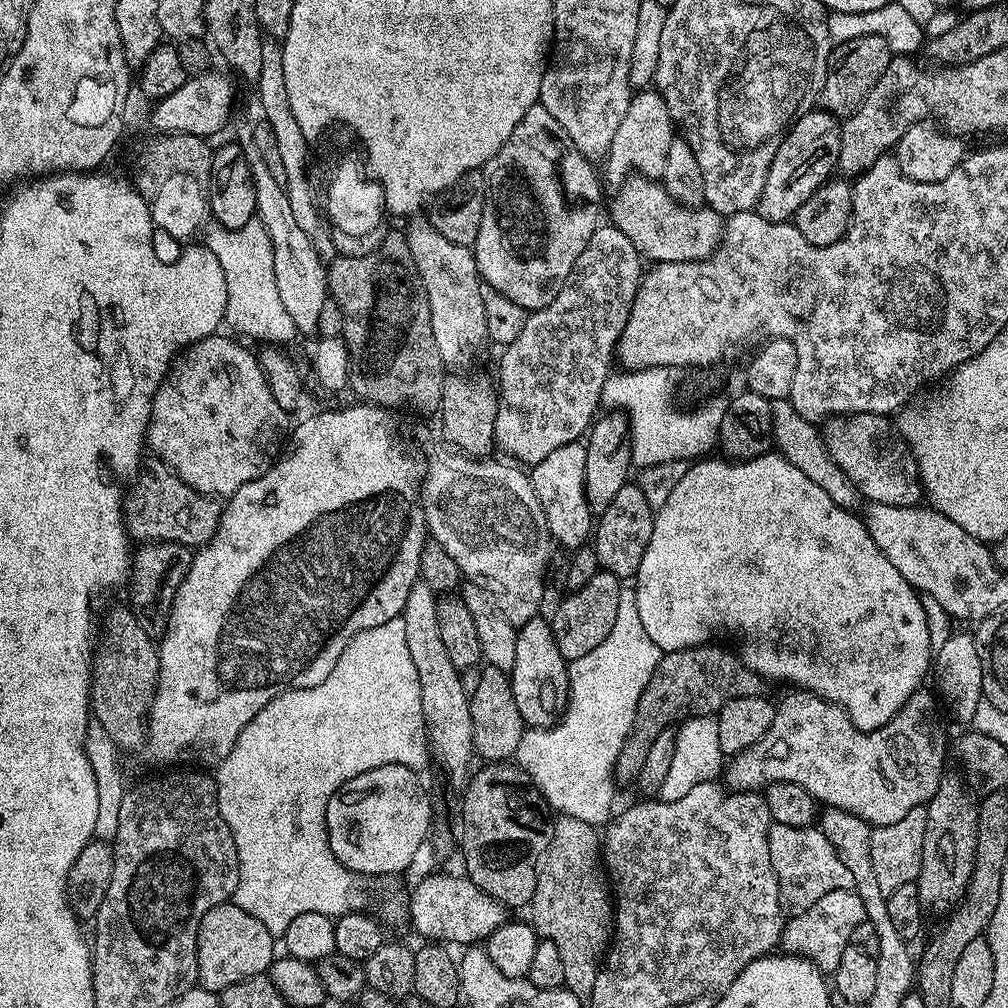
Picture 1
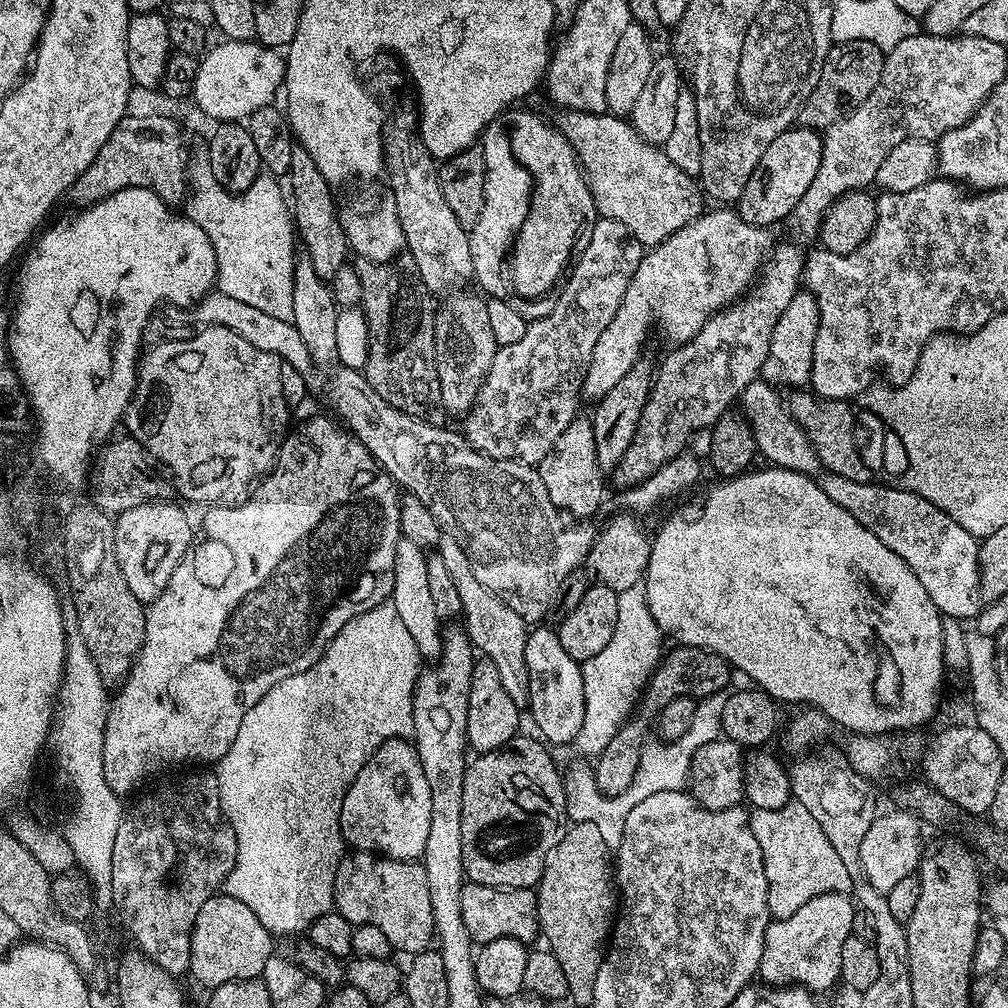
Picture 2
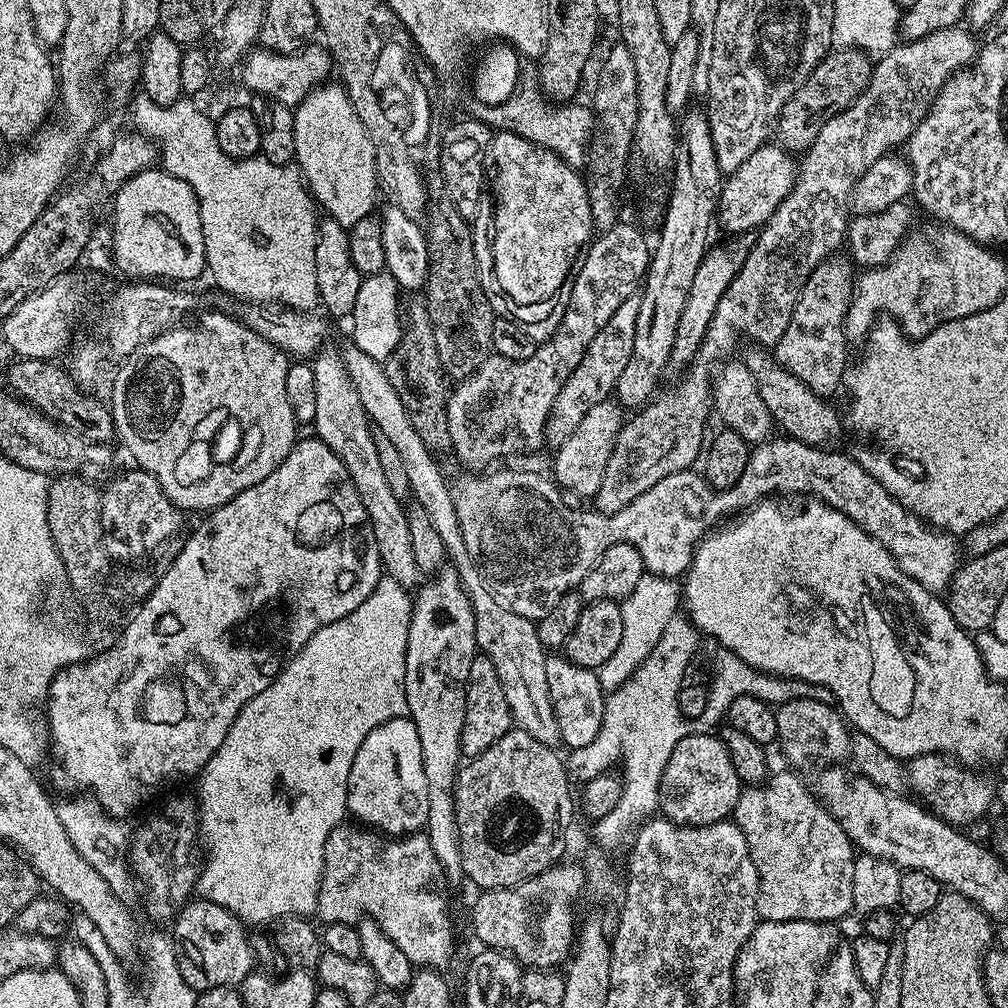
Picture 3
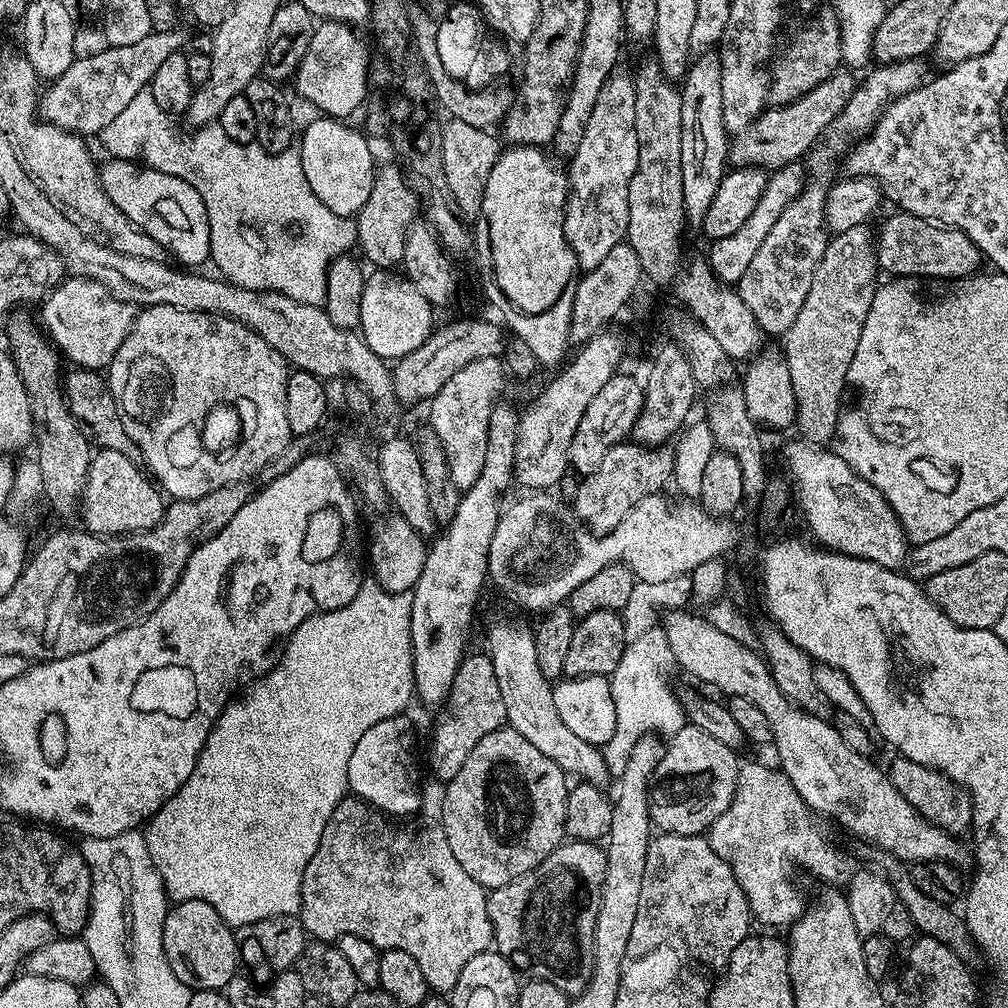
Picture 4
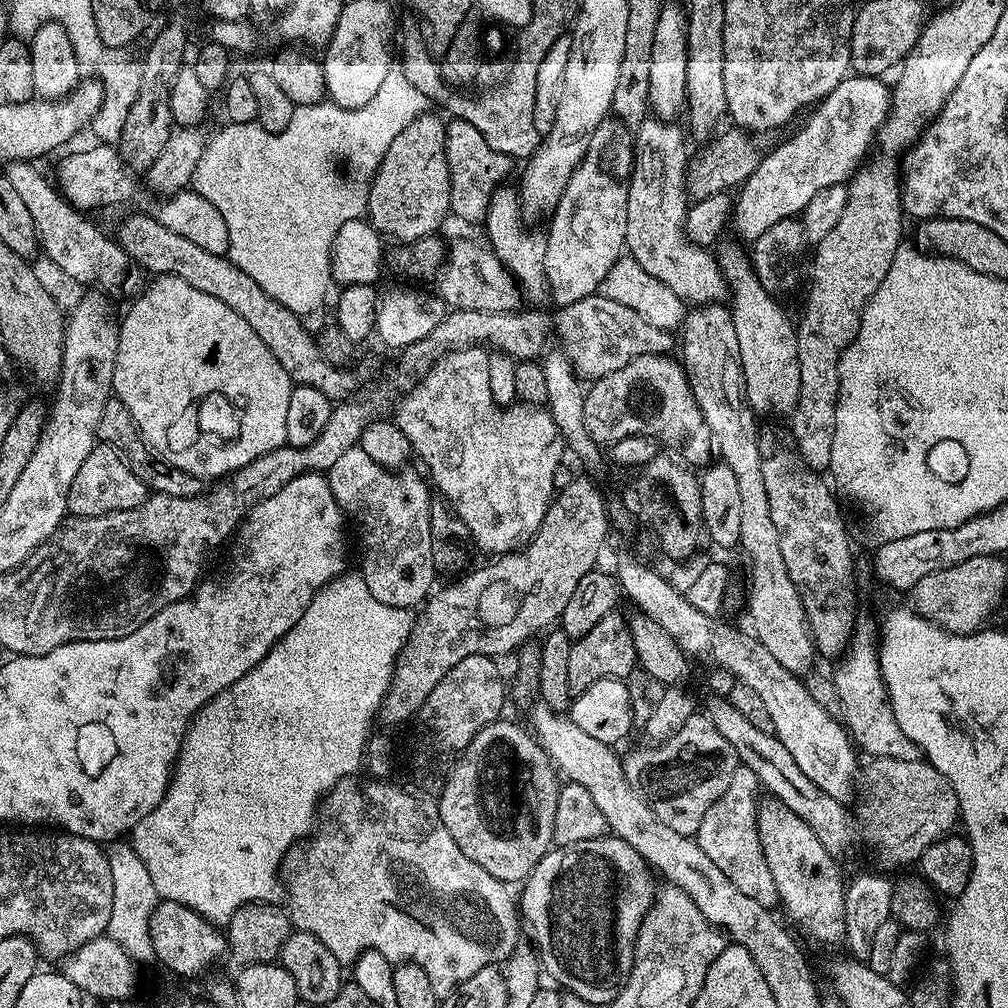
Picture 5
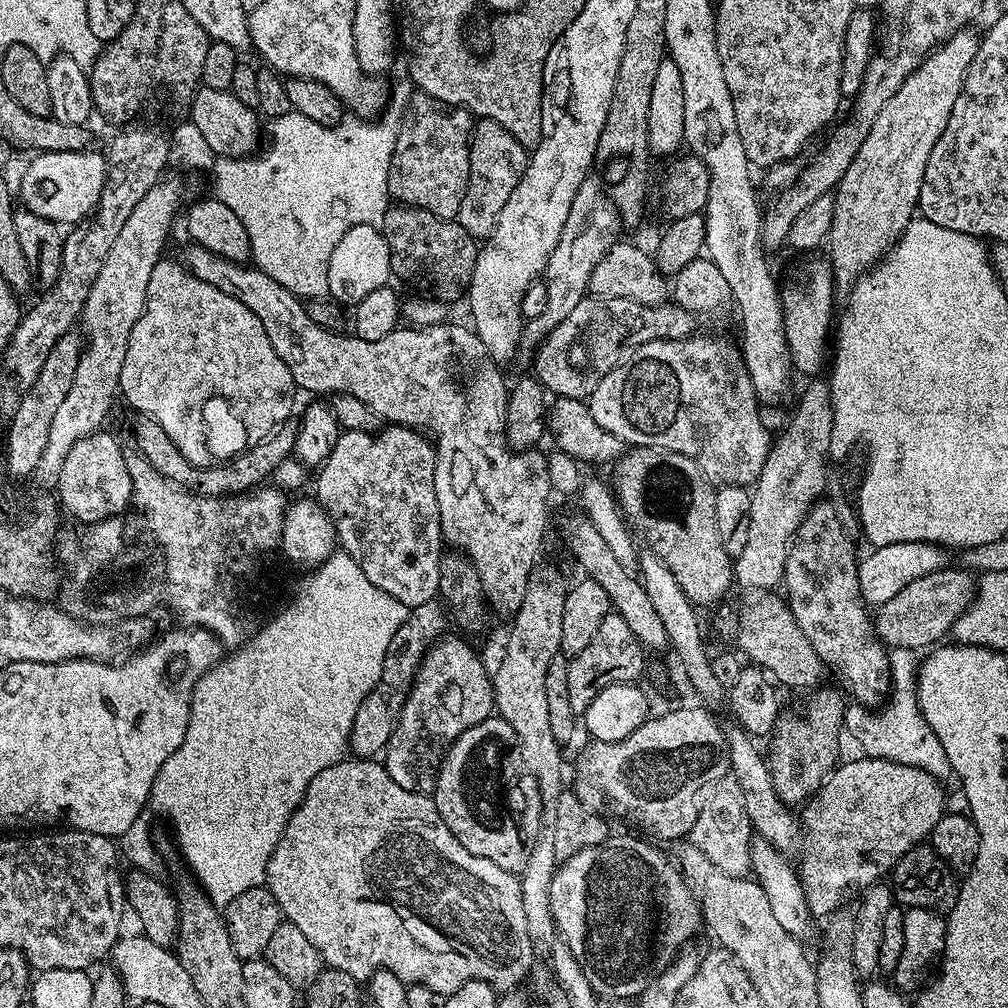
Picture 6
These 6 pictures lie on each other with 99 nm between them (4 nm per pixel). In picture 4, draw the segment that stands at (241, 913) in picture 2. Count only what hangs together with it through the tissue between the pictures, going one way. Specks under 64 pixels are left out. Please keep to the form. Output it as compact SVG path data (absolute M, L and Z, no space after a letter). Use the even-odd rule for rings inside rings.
M181 900L168 909L162 930L162 946L178 982L193 990L224 990L238 972L236 963L240 960L240 948L236 945L236 936L237 933L220 917L218 910L214 910L214 906L201 900Z

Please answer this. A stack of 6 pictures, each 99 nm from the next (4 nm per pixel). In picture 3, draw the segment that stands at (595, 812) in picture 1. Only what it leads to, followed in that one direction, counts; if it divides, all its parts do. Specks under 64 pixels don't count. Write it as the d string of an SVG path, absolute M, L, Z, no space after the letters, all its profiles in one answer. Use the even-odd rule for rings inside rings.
M645 574L642 582L634 586L634 594L627 596L620 604L622 610L622 638L618 641L618 650L598 669L600 685L605 693L612 693L622 686L640 663L650 654L651 648L660 640L662 632L674 615L677 615L682 600L679 583L666 576Z

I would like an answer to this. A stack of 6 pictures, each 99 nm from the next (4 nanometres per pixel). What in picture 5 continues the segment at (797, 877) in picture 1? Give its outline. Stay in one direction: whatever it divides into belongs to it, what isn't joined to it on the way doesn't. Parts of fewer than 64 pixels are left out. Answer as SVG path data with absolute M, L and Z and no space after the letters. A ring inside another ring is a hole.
M737 763L730 786L726 786L714 806L706 810L706 818L702 818L702 826L698 826L694 838L698 846L702 846L706 858L710 858L710 862L714 862L714 866L718 866L718 870L722 870L722 874L726 874L726 878L730 878L730 882L742 890L742 894L750 894L750 898L762 902L762 906L775 909L778 897L774 878L770 874L770 866L766 866L766 854L763 853L756 825L756 810L761 796L760 779L754 770Z

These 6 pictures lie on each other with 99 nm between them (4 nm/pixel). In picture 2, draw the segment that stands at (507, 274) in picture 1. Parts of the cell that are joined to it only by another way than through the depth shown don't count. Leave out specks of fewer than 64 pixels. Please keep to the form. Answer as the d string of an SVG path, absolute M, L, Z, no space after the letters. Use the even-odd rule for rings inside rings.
M493 126L485 130L482 137L484 161L486 162L486 178L484 179L484 197L482 198L482 214L478 214L478 222L474 222L468 234L470 242L470 258L472 259L472 280L485 297L494 300L506 300L510 296L510 280L506 275L506 261L520 233L520 227L532 199L532 176L514 158L514 150L510 146L510 138L505 129Z

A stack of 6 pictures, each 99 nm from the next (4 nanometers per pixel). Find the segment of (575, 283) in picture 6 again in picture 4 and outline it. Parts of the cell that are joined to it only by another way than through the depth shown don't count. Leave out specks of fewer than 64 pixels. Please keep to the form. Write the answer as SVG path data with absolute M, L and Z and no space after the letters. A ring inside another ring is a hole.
M618 66L602 82L602 91L598 93L598 102L594 102L594 110L590 112L590 122L582 134L582 142L578 142L578 150L567 161L568 201L564 211L564 233L576 255L577 265L589 270L598 266L614 246L626 240L628 219L630 218L630 202L628 187L630 178L634 178L634 170L638 166L638 130L634 130L634 90L636 78L624 66Z

